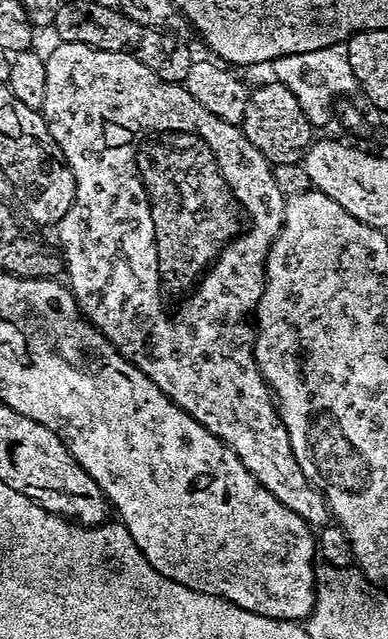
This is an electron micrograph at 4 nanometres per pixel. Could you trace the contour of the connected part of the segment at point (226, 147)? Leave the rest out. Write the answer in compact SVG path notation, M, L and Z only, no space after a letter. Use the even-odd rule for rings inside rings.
M57 42L55 46L52 52L47 52L44 61L46 101L42 114L54 141L62 149L64 159L70 165L76 182L74 205L70 205L70 213L66 213L66 217L62 217L62 221L54 227L54 231L60 234L58 247L64 256L64 271L66 276L68 275L66 283L72 296L80 304L84 316L112 342L114 349L127 363L134 364L139 371L146 373L146 377L150 377L150 381L154 381L154 385L158 385L158 389L162 389L166 397L170 397L183 411L190 413L190 417L194 417L206 429L210 429L214 437L218 437L226 446L234 449L242 465L246 465L246 469L250 469L254 478L266 490L274 493L274 497L278 497L278 501L282 501L286 509L298 513L298 517L302 517L302 521L306 521L313 529L331 524L332 511L328 508L326 497L308 480L306 473L302 473L302 468L294 457L294 449L290 449L290 437L286 433L286 425L280 419L272 388L258 369L252 352L256 340L252 318L264 292L264 266L268 260L268 251L284 224L286 195L274 179L273 165L266 157L262 157L262 153L258 153L258 149L254 149L254 145L250 145L250 141L237 124L222 121L222 117L214 117L210 109L202 109L202 105L198 105L194 97L190 97L187 87L162 81L149 67L142 65L142 61L138 61L128 52L103 51L81 43ZM158 197L188 197L188 201L184 203L188 205L184 207L184 211L188 211L188 221L180 219L180 211L172 213L170 207L164 207L164 203L160 203Z

